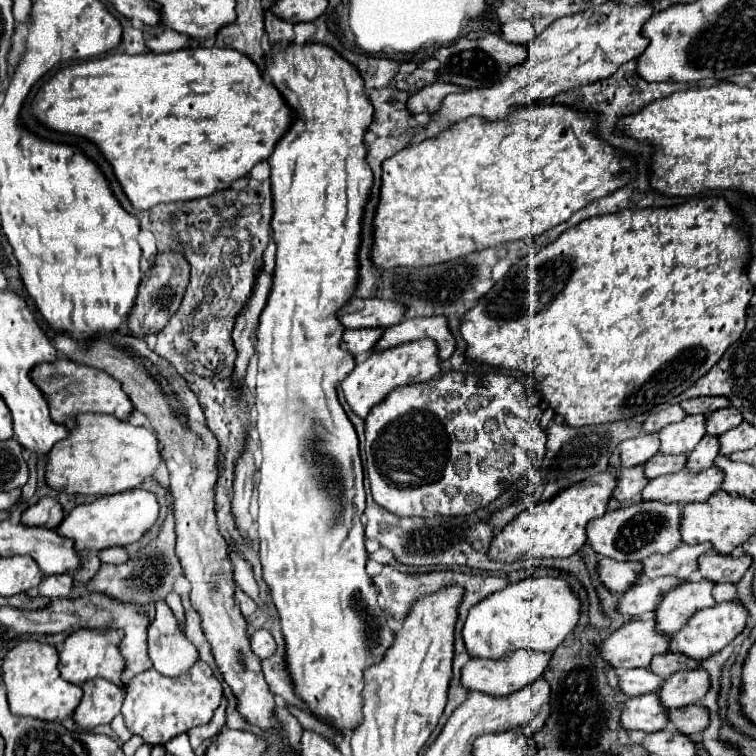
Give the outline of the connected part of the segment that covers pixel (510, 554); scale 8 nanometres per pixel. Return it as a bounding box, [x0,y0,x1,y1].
[490,469,616,563]

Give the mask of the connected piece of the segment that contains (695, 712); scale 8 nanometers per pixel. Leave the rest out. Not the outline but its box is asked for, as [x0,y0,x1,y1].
[670,705,710,737]

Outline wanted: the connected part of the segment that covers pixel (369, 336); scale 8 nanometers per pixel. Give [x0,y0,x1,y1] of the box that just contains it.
[342,327,382,355]

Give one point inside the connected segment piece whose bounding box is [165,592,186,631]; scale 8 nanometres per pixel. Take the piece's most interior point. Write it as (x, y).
(173, 599)

